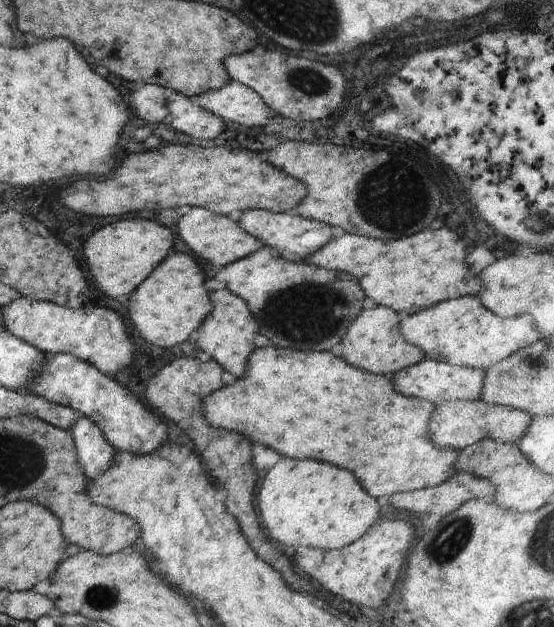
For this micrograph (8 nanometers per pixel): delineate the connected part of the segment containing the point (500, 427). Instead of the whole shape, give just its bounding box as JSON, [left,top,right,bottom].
[429,400,529,450]

